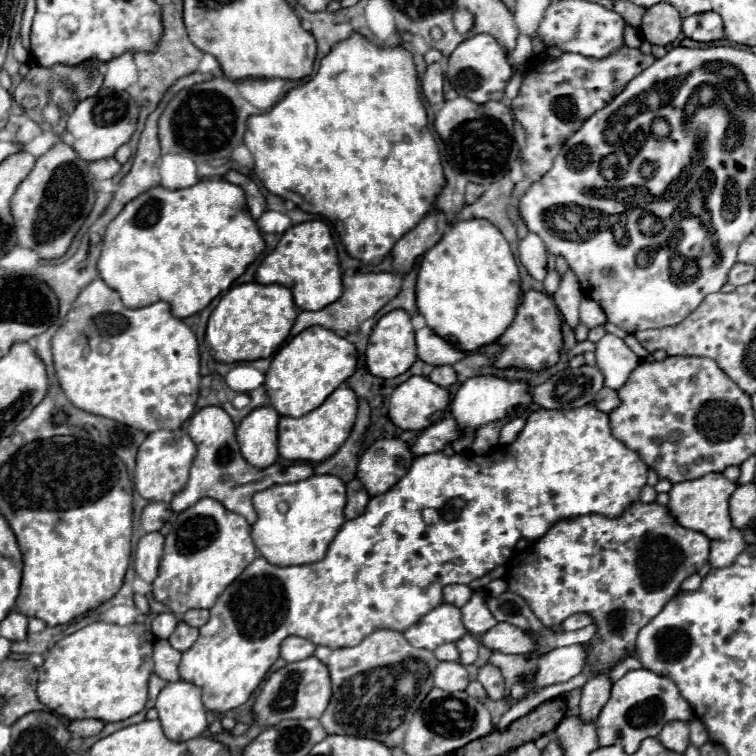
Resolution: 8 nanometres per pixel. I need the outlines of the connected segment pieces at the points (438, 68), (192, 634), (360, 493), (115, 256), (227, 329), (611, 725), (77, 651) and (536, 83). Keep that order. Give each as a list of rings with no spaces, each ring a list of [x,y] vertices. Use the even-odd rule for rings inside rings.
[[[434,62],[426,68],[424,78],[422,78],[422,92],[426,96],[426,100],[430,104],[440,104],[444,102],[442,96],[442,82],[444,82],[444,72],[442,72],[442,64]]]
[[[180,622],[174,630],[174,634],[168,638],[168,642],[178,650],[178,652],[186,652],[198,638],[198,628],[188,626],[186,622]]]
[[[358,478],[346,484],[346,496],[348,496],[348,502],[346,502],[344,514],[346,514],[346,520],[354,520],[354,516],[360,516],[364,512],[370,496]]]
[[[204,178],[182,190],[152,188],[124,206],[124,210],[108,224],[98,272],[102,280],[114,288],[128,308],[144,308],[154,302],[168,302],[178,318],[202,312],[218,294],[226,292],[232,282],[262,254],[264,240],[252,220],[242,188],[224,178]]]
[[[238,284],[232,286],[218,302],[208,320],[206,344],[210,354],[218,362],[254,362],[260,358],[270,358],[288,338],[290,328],[298,316],[292,292],[280,284]]]
[[[630,670],[626,672],[618,682],[612,684],[610,700],[602,708],[596,730],[598,730],[598,744],[610,746],[610,744],[622,744],[626,754],[634,754],[640,748],[640,742],[644,738],[656,738],[662,730],[662,724],[668,724],[670,720],[682,720],[688,722],[694,718],[694,712],[690,704],[682,698],[678,692],[678,686],[668,676],[658,676],[650,670]]]
[[[92,622],[78,632],[64,636],[48,650],[42,668],[38,668],[38,682],[36,682],[38,700],[48,710],[68,720],[96,718],[102,722],[118,722],[138,714],[140,710],[144,710],[148,698],[148,678],[154,668],[152,662],[154,640],[156,640],[154,634],[144,624],[118,626],[108,622]]]
[[[622,46],[618,52],[612,52],[602,60],[566,52],[560,58],[546,58],[534,64],[524,74],[520,92],[512,100],[514,118],[526,130],[526,146],[522,150],[522,170],[526,180],[540,180],[552,168],[552,160],[562,144],[584,124],[584,120],[618,96],[624,86],[652,66],[654,60],[652,54],[642,54],[638,48]]]

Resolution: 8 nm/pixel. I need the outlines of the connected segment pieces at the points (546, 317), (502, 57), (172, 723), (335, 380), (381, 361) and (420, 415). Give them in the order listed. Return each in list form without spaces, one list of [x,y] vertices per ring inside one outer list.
[[[536,290],[524,292],[524,298],[518,306],[518,314],[512,322],[512,326],[502,334],[498,340],[504,350],[496,356],[496,366],[498,368],[526,368],[526,370],[544,370],[548,366],[554,366],[558,362],[558,354],[562,348],[562,332],[560,332],[560,318],[556,312],[554,302]]]
[[[476,34],[470,40],[464,40],[448,58],[446,76],[454,90],[460,96],[470,98],[476,104],[486,104],[490,100],[502,100],[504,86],[512,76],[512,66],[506,58],[506,52],[498,46],[498,42],[488,34]]]
[[[168,682],[158,694],[156,710],[168,740],[186,742],[206,732],[206,710],[200,700],[202,690],[190,682]]]
[[[312,326],[282,346],[266,372],[266,392],[280,416],[300,418],[318,408],[356,370],[356,348],[328,328]]]
[[[392,310],[378,320],[370,334],[370,344],[366,348],[366,366],[378,378],[396,378],[404,374],[416,362],[416,344],[414,344],[414,328],[410,324],[410,316],[404,310]]]
[[[412,376],[390,396],[388,416],[402,430],[424,430],[438,420],[450,404],[446,388],[424,376]]]

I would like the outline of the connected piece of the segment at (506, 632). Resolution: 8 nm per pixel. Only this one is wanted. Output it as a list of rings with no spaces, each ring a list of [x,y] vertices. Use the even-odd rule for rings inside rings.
[[[498,622],[492,630],[488,630],[482,636],[482,644],[490,650],[500,650],[506,654],[528,654],[538,648],[538,640],[530,632],[508,622]]]

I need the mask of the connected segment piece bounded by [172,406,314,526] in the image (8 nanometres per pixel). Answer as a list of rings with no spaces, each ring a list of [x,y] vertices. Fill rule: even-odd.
[[[207,406],[198,411],[188,422],[188,434],[194,440],[194,444],[198,446],[198,454],[192,462],[190,468],[190,478],[188,478],[188,486],[186,490],[178,492],[172,500],[172,510],[176,514],[184,512],[186,508],[194,506],[200,498],[208,496],[214,498],[218,502],[222,502],[228,510],[242,514],[248,524],[252,526],[256,522],[256,514],[252,508],[252,496],[258,490],[266,490],[274,484],[288,484],[288,482],[300,482],[306,480],[312,474],[312,466],[310,464],[272,464],[264,470],[256,470],[252,468],[242,456],[240,456],[240,448],[236,442],[236,434],[234,434],[234,424],[230,420],[230,416],[223,408],[219,406]],[[242,484],[256,484],[256,488],[236,488]]]

